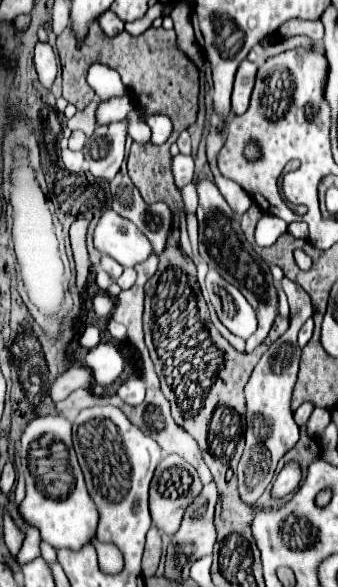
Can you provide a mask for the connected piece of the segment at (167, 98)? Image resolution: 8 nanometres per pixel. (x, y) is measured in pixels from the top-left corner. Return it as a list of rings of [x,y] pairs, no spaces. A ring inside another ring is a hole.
[[[94,20],[88,26],[88,34],[82,40],[80,50],[74,46],[74,40],[76,36],[72,32],[72,26],[66,26],[66,30],[56,38],[56,46],[62,62],[62,96],[78,110],[84,110],[92,102],[94,90],[86,82],[86,72],[94,62],[100,62],[108,68],[114,68],[120,74],[124,86],[130,90],[130,96],[134,98],[136,108],[144,110],[146,114],[182,112],[182,116],[192,116],[192,120],[196,120],[198,70],[180,50],[176,50],[174,30],[148,28],[140,36],[120,32],[114,38],[108,38]]]

